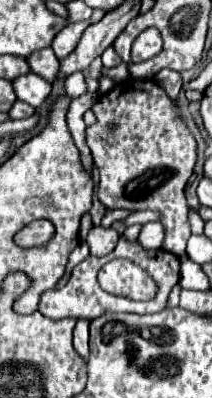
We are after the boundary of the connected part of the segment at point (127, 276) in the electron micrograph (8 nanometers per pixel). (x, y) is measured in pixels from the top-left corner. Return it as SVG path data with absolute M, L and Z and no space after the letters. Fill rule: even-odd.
M113 259L99 271L99 285L113 293L133 301L149 301L157 295L157 283L153 277L129 259Z

